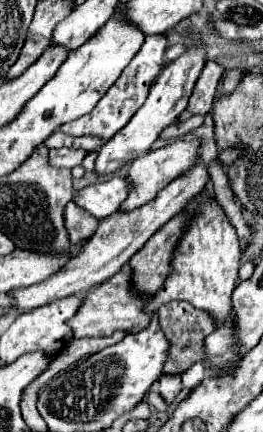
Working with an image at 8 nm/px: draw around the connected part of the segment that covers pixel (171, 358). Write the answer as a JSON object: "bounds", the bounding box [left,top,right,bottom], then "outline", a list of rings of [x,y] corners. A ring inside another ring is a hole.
{"bounds":[158,302,216,374],"outline":[[[170,302],[158,310],[160,314],[160,326],[170,342],[168,360],[164,366],[164,374],[184,374],[192,364],[202,360],[202,342],[208,334],[214,332],[216,320],[206,310],[194,308],[190,302]]]}

